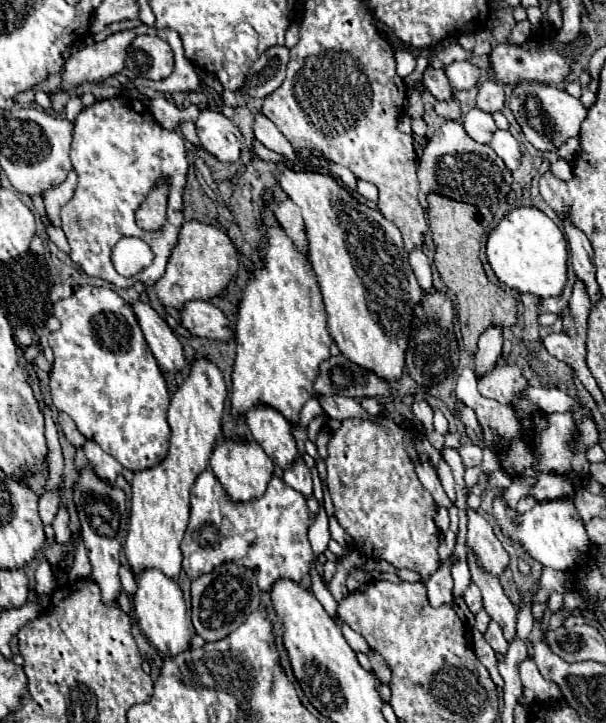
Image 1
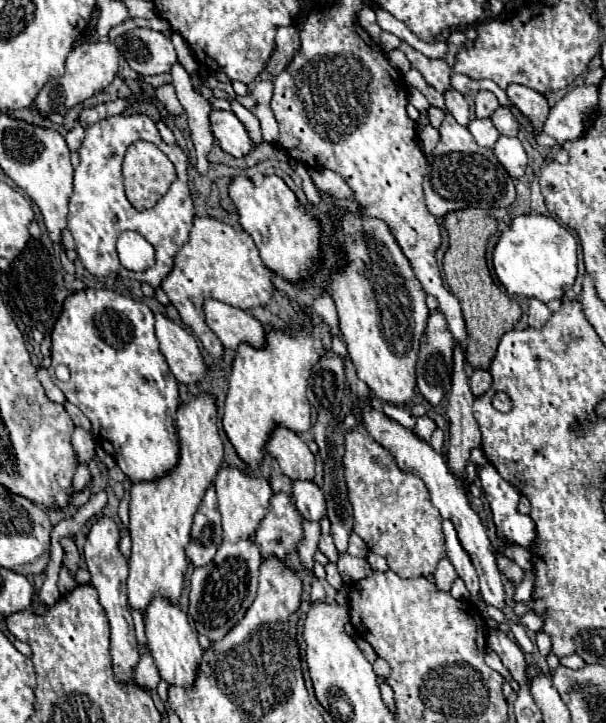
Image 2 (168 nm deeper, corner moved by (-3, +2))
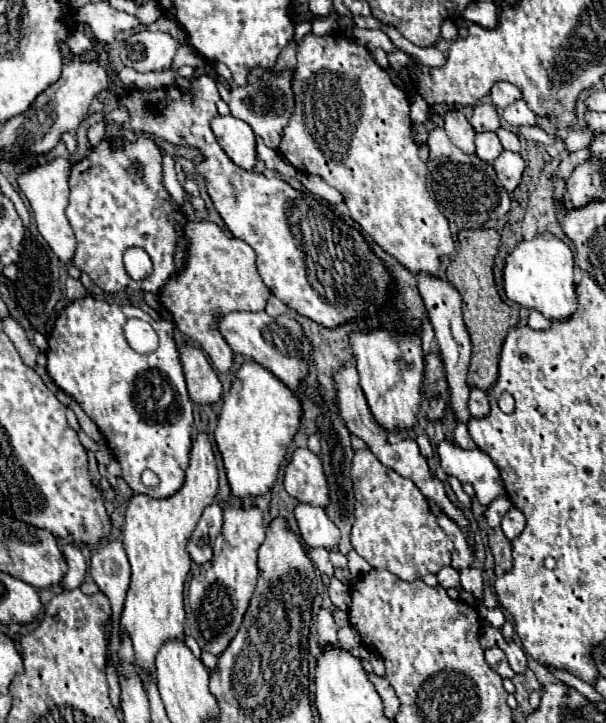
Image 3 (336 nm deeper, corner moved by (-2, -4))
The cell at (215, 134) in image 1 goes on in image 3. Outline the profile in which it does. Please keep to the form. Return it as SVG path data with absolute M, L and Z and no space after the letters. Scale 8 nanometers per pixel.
M217 116L211 122L213 134L225 154L243 170L253 170L257 162L255 134L247 122L229 116Z

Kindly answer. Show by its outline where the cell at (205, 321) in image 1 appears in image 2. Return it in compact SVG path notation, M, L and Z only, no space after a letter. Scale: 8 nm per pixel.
M206 300L204 316L208 328L220 338L224 348L236 350L242 342L254 348L260 348L264 344L264 324L240 308L228 306L218 300Z

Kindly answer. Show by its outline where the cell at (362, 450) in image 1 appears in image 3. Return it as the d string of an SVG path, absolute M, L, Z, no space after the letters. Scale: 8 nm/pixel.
M369 448L355 452L353 464L351 464L351 478L353 478L353 492L355 492L355 524L353 524L351 542L359 556L363 556L373 568L385 568L397 578L409 580L409 582L423 578L425 574L437 574L443 566L451 564L453 542L439 528L437 516L429 508L421 490L411 480L383 466Z

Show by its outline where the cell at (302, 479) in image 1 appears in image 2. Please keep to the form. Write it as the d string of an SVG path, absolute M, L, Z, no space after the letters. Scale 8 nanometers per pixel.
M294 480L292 482L292 496L296 500L298 512L306 520L316 520L320 522L324 512L326 512L326 502L322 490L310 482L310 480Z

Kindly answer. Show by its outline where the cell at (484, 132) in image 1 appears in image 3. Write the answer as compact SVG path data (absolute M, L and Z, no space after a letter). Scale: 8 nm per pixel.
M481 132L475 136L475 146L477 146L477 156L483 160L483 162L493 162L497 160L497 156L503 152L503 146L497 138L495 132Z

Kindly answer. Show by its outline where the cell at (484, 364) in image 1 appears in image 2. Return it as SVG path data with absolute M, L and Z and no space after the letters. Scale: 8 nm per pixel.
M478 368L478 370L472 372L472 376L470 376L470 388L472 388L472 394L474 394L474 396L484 394L484 392L490 388L490 384L492 384L492 374L490 374L490 370Z

